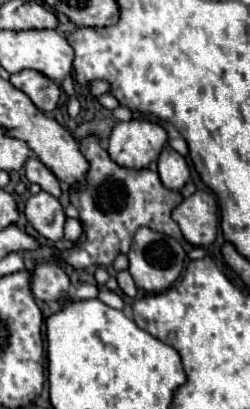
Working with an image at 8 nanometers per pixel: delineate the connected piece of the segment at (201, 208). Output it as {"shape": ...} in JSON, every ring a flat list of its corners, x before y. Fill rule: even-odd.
{"shape":[[195,191,175,211,173,221,179,225,187,243,207,247,217,235,217,201,207,191]]}

